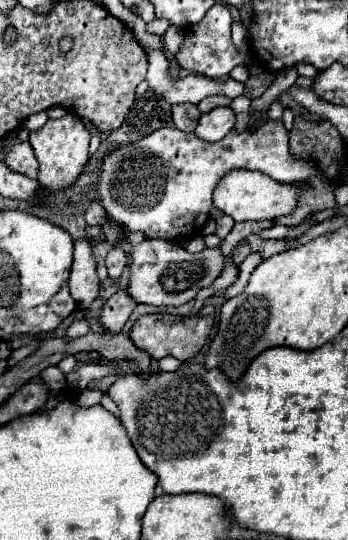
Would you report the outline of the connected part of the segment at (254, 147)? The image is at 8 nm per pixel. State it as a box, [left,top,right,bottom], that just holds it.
[98,123,318,239]

